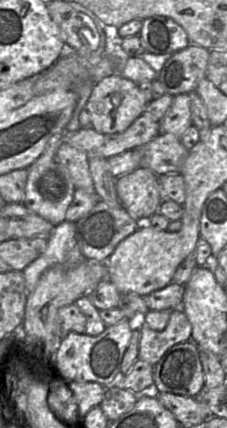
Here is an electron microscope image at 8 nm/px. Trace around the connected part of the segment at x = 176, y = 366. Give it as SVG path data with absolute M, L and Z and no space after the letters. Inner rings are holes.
M192 340L171 347L154 366L153 393L198 397L204 386L199 347Z

